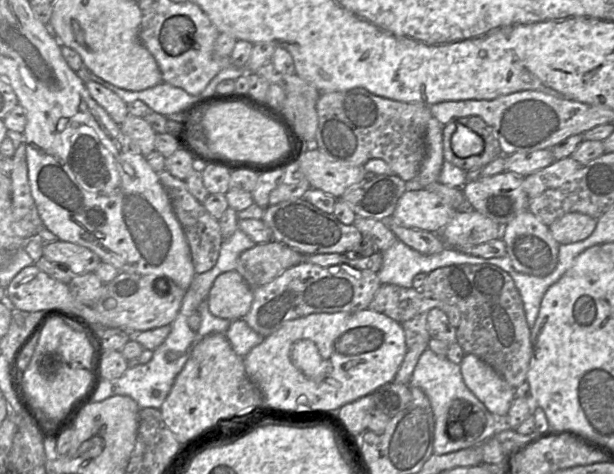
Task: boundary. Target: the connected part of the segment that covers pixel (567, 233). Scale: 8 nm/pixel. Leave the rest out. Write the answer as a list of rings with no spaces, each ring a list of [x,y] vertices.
[[[568,213],[549,225],[553,238],[560,244],[585,240],[595,230],[597,220],[582,213]]]

